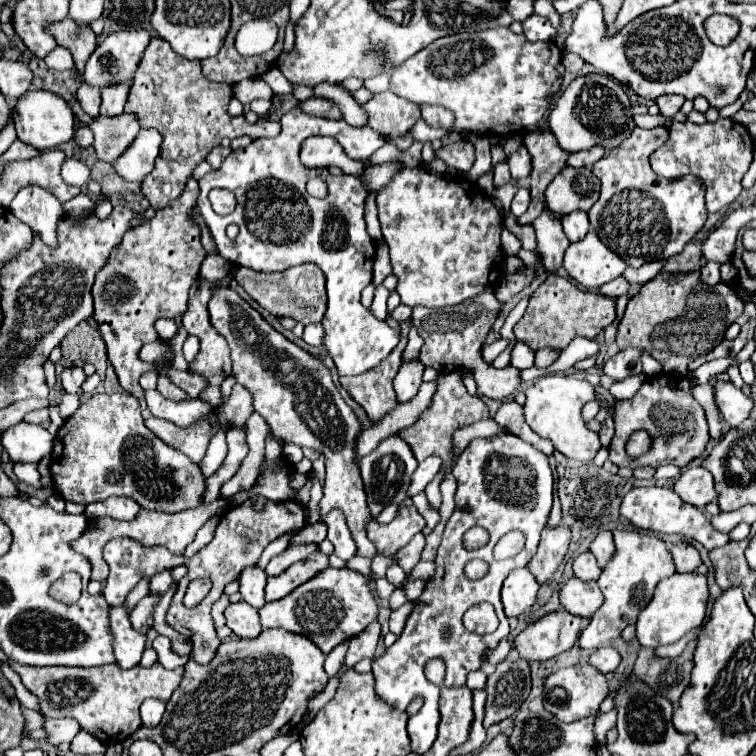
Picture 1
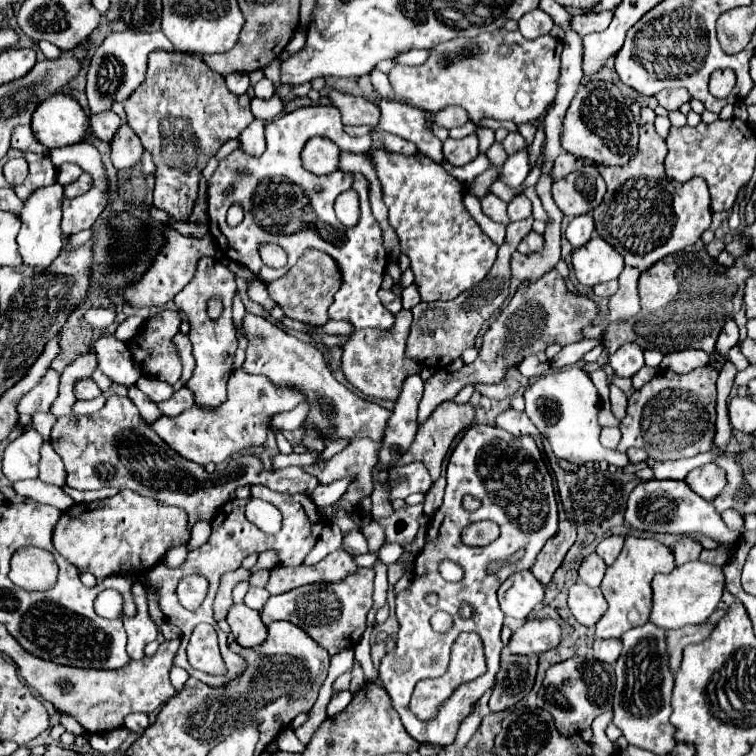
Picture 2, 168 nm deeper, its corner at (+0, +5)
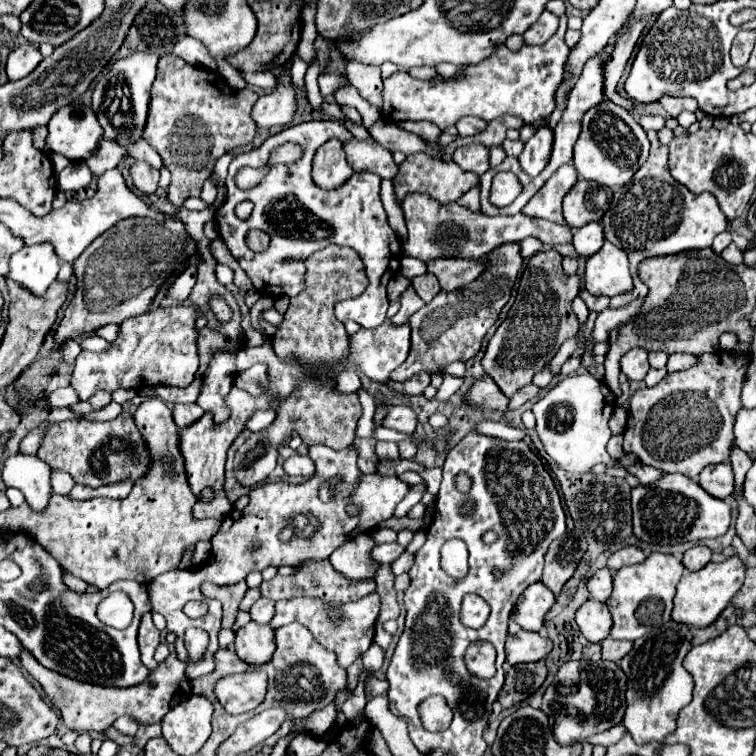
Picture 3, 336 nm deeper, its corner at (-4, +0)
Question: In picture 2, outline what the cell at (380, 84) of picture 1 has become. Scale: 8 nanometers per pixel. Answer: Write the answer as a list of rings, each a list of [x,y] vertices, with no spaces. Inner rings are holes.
[[[409,51],[405,55],[399,55],[395,61],[397,63],[407,63],[407,65],[423,65],[429,57],[429,51]]]

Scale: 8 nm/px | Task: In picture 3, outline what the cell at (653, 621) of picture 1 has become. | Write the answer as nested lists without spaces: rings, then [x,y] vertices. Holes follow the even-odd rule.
[[[731,556],[718,563],[711,561],[697,572],[685,572],[677,586],[671,620],[689,626],[713,624],[717,616],[723,612],[723,608],[731,602],[735,592],[743,586],[743,580],[745,580],[745,564],[739,560],[739,556]]]

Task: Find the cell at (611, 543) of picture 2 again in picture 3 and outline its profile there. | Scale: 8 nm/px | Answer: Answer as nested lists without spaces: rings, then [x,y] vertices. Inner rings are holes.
[[[625,546],[625,548],[621,548],[621,550],[617,550],[615,554],[609,556],[607,566],[609,566],[611,570],[619,570],[619,568],[623,568],[623,566],[637,564],[637,562],[641,562],[641,560],[645,560],[645,554],[643,554],[641,548],[637,548],[637,546]]]

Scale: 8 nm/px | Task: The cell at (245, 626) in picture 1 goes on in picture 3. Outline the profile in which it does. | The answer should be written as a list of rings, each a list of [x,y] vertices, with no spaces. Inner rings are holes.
[[[247,622],[235,632],[235,652],[247,664],[265,664],[275,652],[275,632],[271,626]]]

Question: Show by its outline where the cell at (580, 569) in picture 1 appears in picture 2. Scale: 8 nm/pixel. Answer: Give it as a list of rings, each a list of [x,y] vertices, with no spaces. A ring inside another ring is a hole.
[[[593,553],[593,555],[585,557],[583,563],[579,565],[579,579],[583,583],[587,583],[589,587],[599,587],[603,581],[605,569],[607,569],[607,565],[601,561],[601,557]]]

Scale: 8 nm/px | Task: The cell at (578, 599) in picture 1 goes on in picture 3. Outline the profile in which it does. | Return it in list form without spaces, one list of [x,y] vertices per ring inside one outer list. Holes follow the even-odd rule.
[[[589,598],[575,616],[575,622],[581,630],[581,634],[589,640],[589,642],[601,642],[603,638],[609,636],[611,630],[611,614],[609,608],[593,598]]]

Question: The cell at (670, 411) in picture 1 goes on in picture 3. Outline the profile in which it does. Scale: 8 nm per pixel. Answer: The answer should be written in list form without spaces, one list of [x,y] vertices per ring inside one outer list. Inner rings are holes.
[[[719,350],[701,356],[697,366],[689,370],[667,374],[653,388],[637,390],[631,396],[623,450],[637,454],[643,464],[679,472],[693,480],[705,466],[725,462],[735,438],[733,422],[741,408],[739,396],[747,366],[749,356],[733,358]]]

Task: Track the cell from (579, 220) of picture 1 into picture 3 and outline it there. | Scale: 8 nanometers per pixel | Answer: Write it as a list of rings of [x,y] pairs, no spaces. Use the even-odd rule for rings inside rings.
[[[599,222],[585,224],[583,228],[573,232],[573,246],[579,256],[593,256],[603,246],[603,226]]]

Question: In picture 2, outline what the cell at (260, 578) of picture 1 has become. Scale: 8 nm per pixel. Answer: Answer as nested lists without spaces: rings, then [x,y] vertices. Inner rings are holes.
[[[251,587],[251,589],[247,591],[247,595],[245,595],[245,605],[251,607],[251,609],[255,609],[255,611],[261,611],[263,605],[267,603],[267,599],[269,599],[269,593],[267,593],[265,589]]]

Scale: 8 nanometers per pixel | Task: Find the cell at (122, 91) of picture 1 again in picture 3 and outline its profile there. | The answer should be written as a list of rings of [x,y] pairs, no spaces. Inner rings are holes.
[[[103,138],[97,152],[93,152],[93,156],[89,156],[89,160],[85,160],[85,162],[91,168],[91,172],[95,176],[99,176],[105,170],[115,168],[119,164],[119,160],[123,158],[123,154],[125,154],[125,148],[121,148],[119,144],[113,144],[113,140]]]

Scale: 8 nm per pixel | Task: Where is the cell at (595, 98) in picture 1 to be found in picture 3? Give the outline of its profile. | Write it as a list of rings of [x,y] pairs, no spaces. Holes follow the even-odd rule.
[[[603,100],[601,104],[597,104],[597,108],[589,108],[589,112],[585,112],[581,136],[575,144],[573,156],[575,168],[581,178],[615,190],[633,178],[633,174],[647,160],[647,156],[649,138],[639,122],[635,122],[635,118],[625,108],[613,104],[611,100]]]

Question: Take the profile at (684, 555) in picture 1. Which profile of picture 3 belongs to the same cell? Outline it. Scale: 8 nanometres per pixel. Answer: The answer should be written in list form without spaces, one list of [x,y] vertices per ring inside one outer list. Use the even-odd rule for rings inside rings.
[[[693,546],[683,554],[683,566],[687,570],[701,570],[703,566],[707,566],[711,562],[711,550],[707,546]]]

